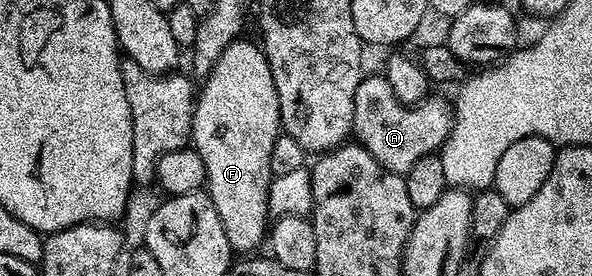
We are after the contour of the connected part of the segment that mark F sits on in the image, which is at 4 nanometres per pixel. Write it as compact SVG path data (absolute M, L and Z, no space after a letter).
M246 39L232 41L224 50L224 54L220 54L220 62L216 62L209 75L201 81L190 127L192 146L200 154L200 158L204 158L205 191L212 206L216 206L216 214L220 214L220 222L228 234L230 251L234 254L257 253L261 249L258 247L261 244L263 247L267 239L268 225L272 220L268 206L268 190L272 179L272 146L276 146L276 138L282 127L276 82L272 78L268 58L255 41L253 44Z

